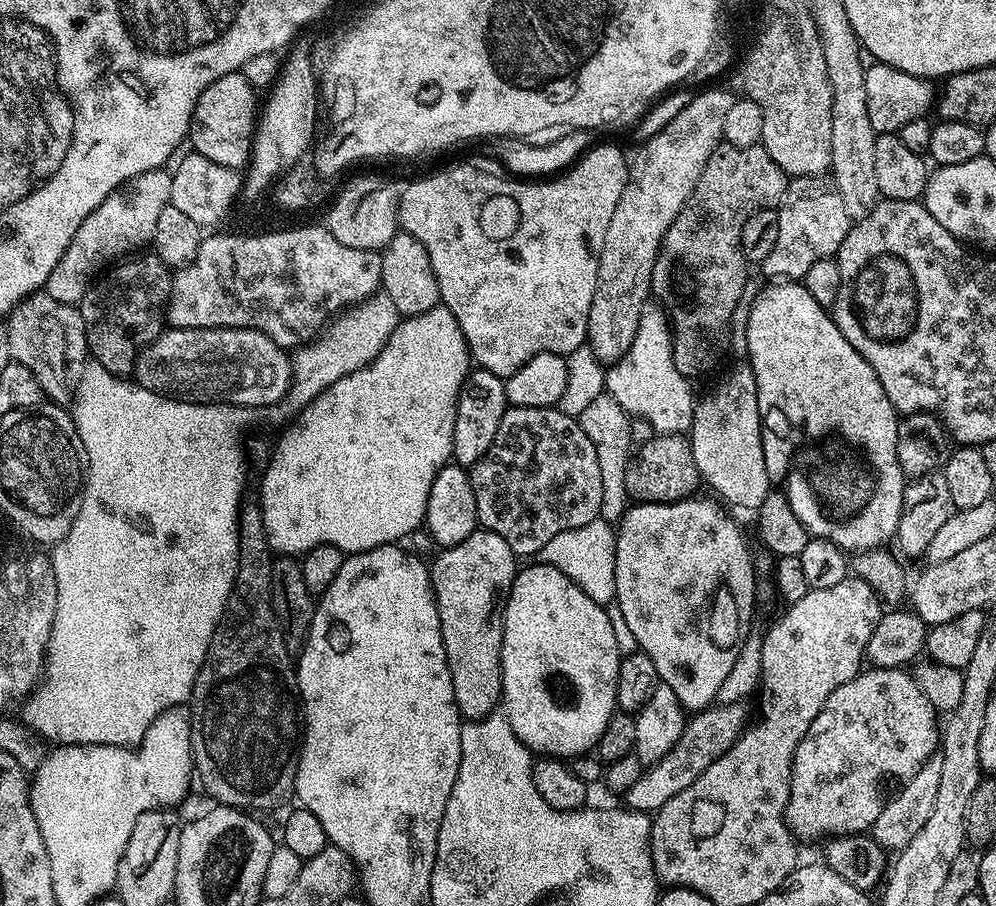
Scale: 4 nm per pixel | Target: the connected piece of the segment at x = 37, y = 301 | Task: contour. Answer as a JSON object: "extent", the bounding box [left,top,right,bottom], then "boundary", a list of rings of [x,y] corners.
{"extent":[6,291,90,405],"boundary":[[[46,291],[34,292],[6,317],[10,354],[17,364],[26,366],[38,378],[41,393],[51,403],[71,405],[80,375],[90,360],[86,330],[79,307],[57,302]]]}

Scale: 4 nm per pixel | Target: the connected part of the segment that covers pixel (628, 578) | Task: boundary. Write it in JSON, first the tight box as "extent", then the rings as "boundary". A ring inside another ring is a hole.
{"extent":[614,499,756,714],"boundary":[[[696,499],[633,503],[614,528],[614,603],[621,608],[626,626],[630,626],[637,649],[654,662],[660,683],[670,686],[678,694],[680,705],[692,714],[713,707],[726,674],[730,674],[730,666],[734,666],[745,638],[753,631],[752,603],[756,600],[756,568],[739,526],[715,499]]]}

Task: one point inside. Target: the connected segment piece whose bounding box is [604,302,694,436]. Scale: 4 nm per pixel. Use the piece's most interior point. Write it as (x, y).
(645, 383)

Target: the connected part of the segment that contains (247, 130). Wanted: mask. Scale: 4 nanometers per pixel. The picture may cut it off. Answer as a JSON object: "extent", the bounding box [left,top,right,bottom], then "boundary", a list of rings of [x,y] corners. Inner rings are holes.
{"extent":[187,71,258,169],"boundary":[[[243,71],[222,74],[198,98],[194,106],[192,121],[188,127],[187,139],[192,140],[191,147],[198,155],[208,158],[220,166],[243,169],[252,154],[253,136],[256,133],[258,119],[257,89],[246,82]]]}

